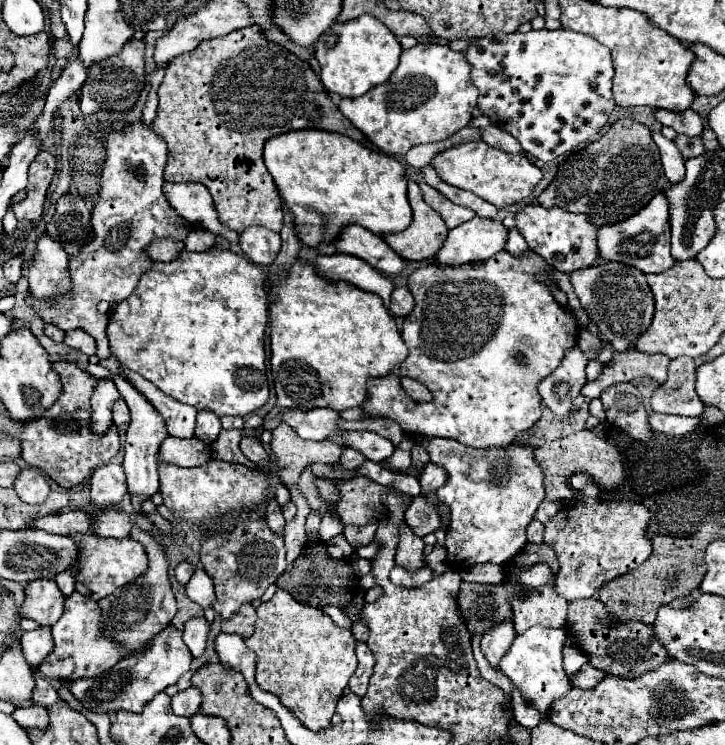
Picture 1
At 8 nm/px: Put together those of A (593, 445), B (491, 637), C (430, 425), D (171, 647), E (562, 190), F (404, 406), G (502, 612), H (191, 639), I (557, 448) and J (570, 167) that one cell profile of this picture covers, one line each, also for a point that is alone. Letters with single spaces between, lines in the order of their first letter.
A I
B
C F
D
E J
G
H

